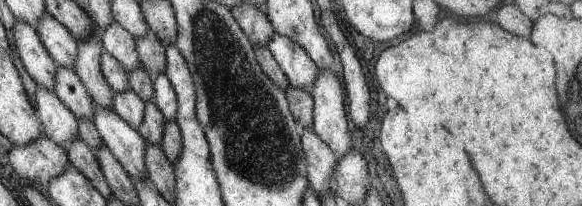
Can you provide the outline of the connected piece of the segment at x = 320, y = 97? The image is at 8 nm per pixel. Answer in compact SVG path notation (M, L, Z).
M319 69L310 94L314 101L312 130L329 146L335 157L343 159L353 149L353 143L339 79L331 71Z

